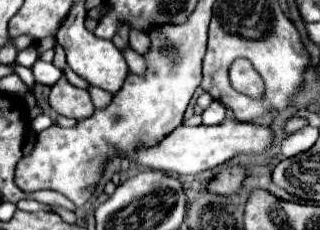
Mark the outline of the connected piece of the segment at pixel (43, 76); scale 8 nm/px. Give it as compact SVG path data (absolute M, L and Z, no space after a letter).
M36 60L36 64L32 66L32 72L36 82L46 86L54 86L62 78L62 70L58 70L54 64L48 64L44 60Z

